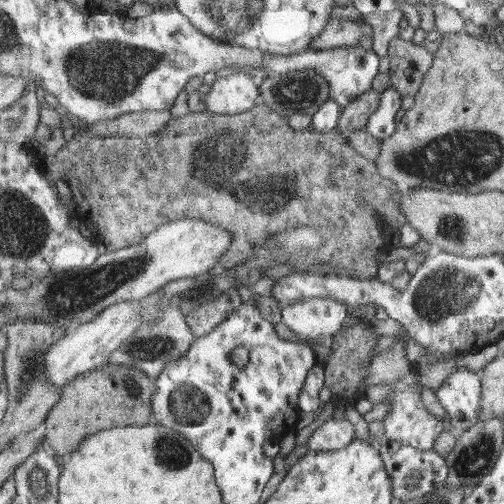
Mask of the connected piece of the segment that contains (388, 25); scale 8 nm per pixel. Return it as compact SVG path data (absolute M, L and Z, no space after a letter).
M396 8L385 12L375 10L372 14L364 16L364 23L372 26L370 48L379 57L378 72L389 71L388 45L392 39L400 37L399 23L404 17L403 13L402 10Z

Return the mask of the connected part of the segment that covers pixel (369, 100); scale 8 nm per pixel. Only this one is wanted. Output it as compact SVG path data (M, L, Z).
M372 89L357 99L351 106L345 108L338 133L350 140L352 134L367 129L372 114L378 109L381 94Z

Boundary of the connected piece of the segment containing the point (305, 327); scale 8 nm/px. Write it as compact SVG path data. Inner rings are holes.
M314 297L305 301L300 301L291 305L283 306L282 314L283 321L294 332L298 332L307 340L312 340L316 344L329 346L334 336L342 330L344 322L350 316L352 306L348 305L346 301L340 301L336 297Z

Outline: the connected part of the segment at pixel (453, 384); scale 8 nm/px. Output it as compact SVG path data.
M456 367L436 393L446 410L450 430L459 435L477 425L483 394L482 381L475 371Z

